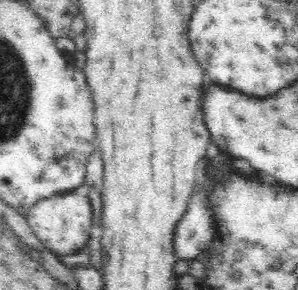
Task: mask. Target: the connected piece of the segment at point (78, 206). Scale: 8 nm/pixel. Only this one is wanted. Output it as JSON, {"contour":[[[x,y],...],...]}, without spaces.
{"contour":[[[72,189],[38,200],[28,208],[25,219],[34,234],[46,247],[61,254],[72,254],[72,252],[76,252],[76,249],[86,246],[85,244],[94,230],[92,213],[89,198],[78,194],[76,189]]]}

